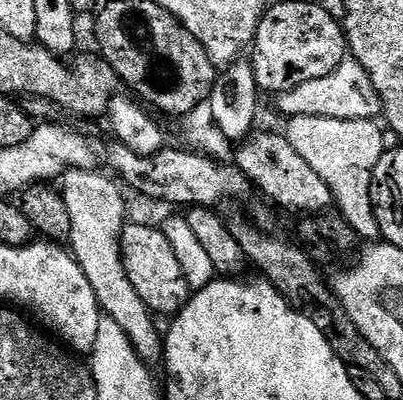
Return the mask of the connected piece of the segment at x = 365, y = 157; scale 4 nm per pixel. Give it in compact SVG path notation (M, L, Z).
M296 116L289 119L284 127L285 136L292 144L292 148L296 148L296 152L300 152L300 156L304 156L304 160L308 160L311 168L319 174L320 180L324 180L324 184L328 184L334 197L337 213L346 218L348 224L352 224L352 228L362 240L374 240L379 237L376 216L372 208L372 196L370 195L374 169L380 156L384 153L383 127L381 125L378 127L378 124L374 120L332 120L324 116Z

